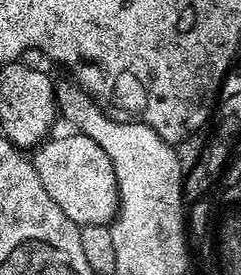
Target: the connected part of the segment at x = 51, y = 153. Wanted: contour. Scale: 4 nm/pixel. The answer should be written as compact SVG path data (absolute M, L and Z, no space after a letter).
M80 131L73 135L52 136L43 141L31 160L47 195L62 208L63 213L79 227L109 225L117 214L118 185L114 165L103 147Z

